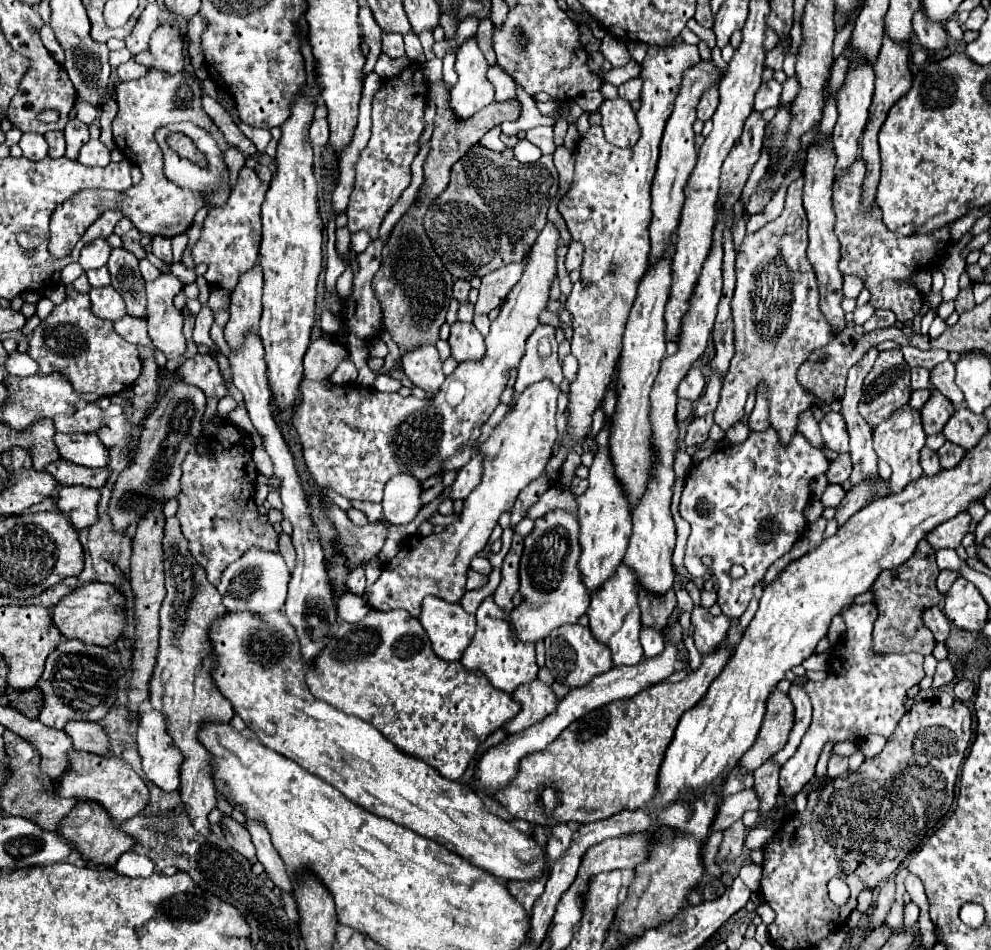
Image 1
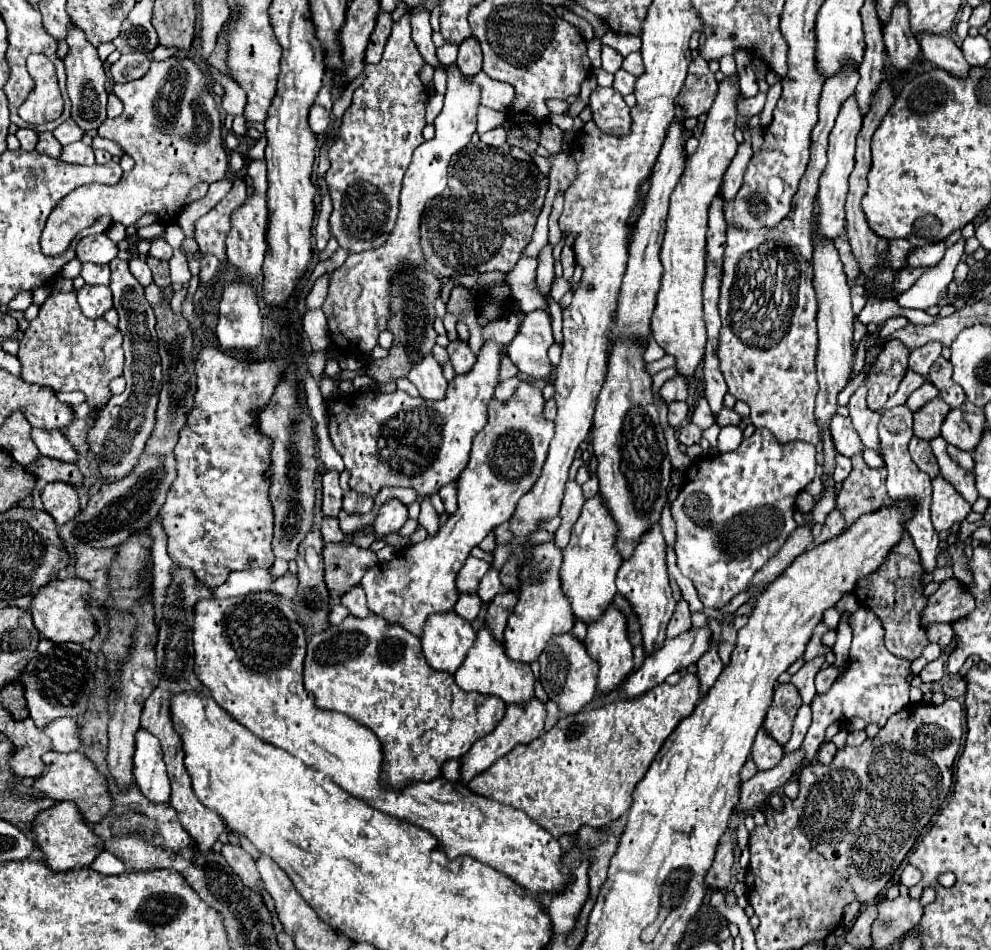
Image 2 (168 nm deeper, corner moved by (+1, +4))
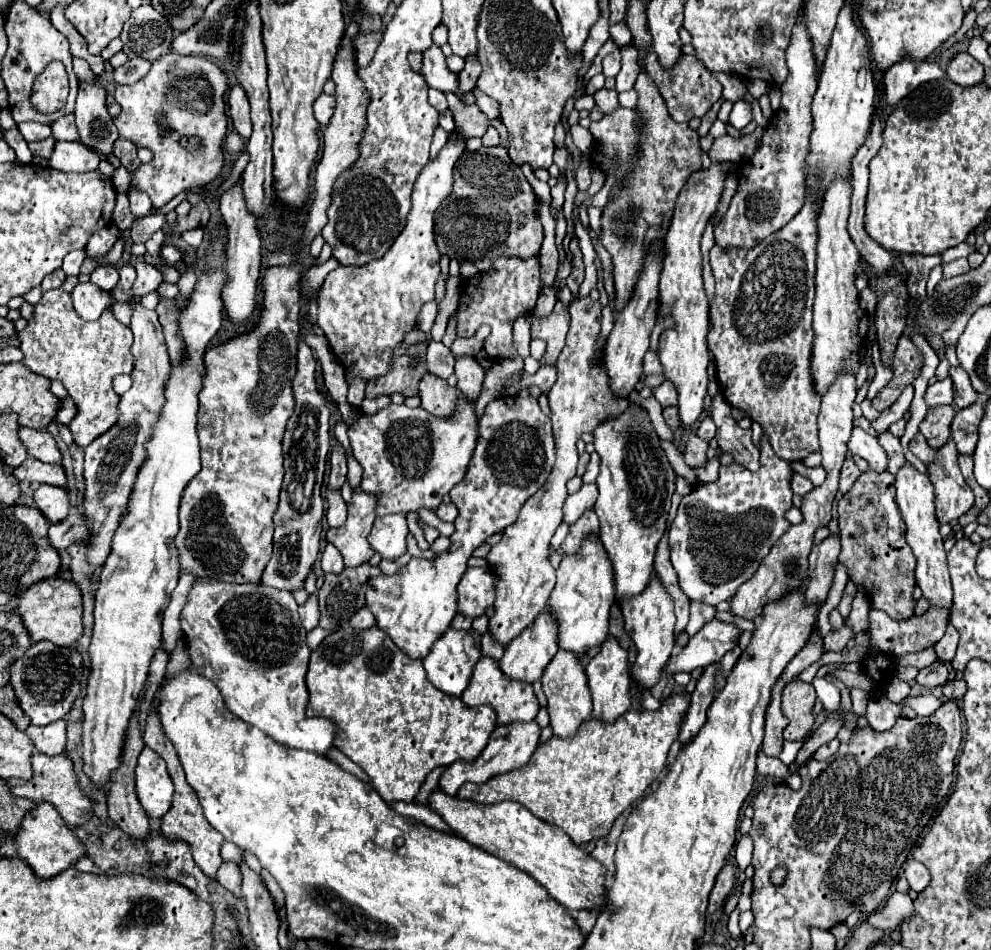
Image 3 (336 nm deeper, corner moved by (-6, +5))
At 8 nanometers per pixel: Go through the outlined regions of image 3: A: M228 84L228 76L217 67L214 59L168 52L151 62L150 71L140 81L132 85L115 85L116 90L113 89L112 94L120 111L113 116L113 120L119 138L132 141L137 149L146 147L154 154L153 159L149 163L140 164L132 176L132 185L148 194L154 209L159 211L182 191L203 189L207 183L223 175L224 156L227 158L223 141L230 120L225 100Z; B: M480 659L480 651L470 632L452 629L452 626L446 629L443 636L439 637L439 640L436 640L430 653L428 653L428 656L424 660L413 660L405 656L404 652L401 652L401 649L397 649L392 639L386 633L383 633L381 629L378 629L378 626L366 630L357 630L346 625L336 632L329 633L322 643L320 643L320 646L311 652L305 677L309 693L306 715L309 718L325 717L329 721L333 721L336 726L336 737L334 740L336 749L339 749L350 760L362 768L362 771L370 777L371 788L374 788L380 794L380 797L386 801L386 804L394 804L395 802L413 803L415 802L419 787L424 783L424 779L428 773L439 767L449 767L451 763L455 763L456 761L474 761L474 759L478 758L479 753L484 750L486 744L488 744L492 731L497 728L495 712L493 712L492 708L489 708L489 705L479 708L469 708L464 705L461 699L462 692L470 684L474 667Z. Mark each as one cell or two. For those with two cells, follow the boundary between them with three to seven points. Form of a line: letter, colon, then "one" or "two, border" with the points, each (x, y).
A: one
B: two, border (422, 660), (421, 664), (425, 677), (437, 689), (460, 698)

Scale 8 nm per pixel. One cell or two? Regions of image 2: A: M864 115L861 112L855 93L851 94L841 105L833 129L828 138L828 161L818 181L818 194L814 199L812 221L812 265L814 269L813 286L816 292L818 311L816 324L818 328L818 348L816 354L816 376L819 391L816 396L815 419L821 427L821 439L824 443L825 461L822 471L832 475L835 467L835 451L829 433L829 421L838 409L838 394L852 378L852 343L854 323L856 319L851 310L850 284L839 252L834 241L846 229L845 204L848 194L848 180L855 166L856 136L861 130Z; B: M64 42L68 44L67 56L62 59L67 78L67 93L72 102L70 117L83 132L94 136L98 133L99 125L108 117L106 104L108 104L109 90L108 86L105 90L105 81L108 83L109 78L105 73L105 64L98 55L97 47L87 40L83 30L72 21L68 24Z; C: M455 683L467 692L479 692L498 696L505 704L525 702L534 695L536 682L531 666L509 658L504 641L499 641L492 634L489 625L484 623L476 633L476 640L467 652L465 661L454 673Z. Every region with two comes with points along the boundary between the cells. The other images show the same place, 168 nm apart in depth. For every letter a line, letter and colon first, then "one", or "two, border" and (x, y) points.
A: two, border (817, 198), (819, 206), (817, 230), (828, 240), (833, 241)
B: one
C: one

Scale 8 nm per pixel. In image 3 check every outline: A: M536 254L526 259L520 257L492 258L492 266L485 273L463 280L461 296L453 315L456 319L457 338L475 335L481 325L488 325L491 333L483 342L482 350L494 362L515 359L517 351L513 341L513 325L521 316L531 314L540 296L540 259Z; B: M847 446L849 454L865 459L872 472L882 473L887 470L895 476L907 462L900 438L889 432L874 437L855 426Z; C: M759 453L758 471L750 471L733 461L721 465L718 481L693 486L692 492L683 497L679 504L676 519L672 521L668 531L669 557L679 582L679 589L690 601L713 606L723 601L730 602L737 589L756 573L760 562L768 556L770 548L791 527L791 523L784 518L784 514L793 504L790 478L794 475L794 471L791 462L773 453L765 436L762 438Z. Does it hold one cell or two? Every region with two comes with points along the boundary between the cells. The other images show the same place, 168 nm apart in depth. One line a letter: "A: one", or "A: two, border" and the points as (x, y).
A: one
B: two, border (877, 437), (888, 459), (887, 469)
C: one

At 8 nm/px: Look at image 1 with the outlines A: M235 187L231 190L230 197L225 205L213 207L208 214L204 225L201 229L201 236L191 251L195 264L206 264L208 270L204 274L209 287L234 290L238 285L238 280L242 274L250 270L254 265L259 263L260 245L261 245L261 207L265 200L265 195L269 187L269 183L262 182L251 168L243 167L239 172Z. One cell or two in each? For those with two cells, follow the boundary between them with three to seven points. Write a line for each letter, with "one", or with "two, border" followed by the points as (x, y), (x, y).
A: one

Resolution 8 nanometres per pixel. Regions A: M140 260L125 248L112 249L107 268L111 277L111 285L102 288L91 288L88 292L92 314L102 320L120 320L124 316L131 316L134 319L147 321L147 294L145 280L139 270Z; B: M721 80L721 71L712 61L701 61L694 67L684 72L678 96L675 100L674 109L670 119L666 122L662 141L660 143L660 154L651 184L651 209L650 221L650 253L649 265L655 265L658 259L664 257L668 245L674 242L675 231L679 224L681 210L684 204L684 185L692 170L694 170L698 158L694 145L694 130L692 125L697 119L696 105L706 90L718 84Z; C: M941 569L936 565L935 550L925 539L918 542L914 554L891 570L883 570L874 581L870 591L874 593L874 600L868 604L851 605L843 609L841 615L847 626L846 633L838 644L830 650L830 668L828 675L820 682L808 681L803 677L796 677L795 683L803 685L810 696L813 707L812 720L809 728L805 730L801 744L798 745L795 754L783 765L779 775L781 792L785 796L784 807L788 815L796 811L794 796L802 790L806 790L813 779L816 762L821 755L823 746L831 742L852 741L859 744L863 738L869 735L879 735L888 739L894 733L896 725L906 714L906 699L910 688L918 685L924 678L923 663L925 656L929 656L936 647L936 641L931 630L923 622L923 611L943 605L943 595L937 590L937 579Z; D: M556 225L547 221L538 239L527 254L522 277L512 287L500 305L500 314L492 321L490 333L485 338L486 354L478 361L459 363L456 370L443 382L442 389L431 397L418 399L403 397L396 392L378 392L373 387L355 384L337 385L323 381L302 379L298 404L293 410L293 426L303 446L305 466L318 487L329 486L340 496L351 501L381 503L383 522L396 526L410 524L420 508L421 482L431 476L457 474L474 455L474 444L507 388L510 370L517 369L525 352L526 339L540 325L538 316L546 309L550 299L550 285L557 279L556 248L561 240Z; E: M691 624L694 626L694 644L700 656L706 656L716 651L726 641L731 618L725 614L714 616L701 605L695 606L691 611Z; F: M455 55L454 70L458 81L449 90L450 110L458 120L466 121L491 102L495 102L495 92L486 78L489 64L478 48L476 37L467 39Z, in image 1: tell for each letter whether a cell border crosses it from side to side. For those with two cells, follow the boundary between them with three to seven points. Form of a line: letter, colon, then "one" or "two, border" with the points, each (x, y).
A: two, border (111, 284), (122, 298), (127, 315)
B: one
C: two, border (873, 602), (876, 608), (872, 627), (873, 648), (879, 653), (914, 651), (924, 657)
D: two, border (420, 482), (404, 471), (396, 473), (385, 484), (381, 502)
E: one
F: one

